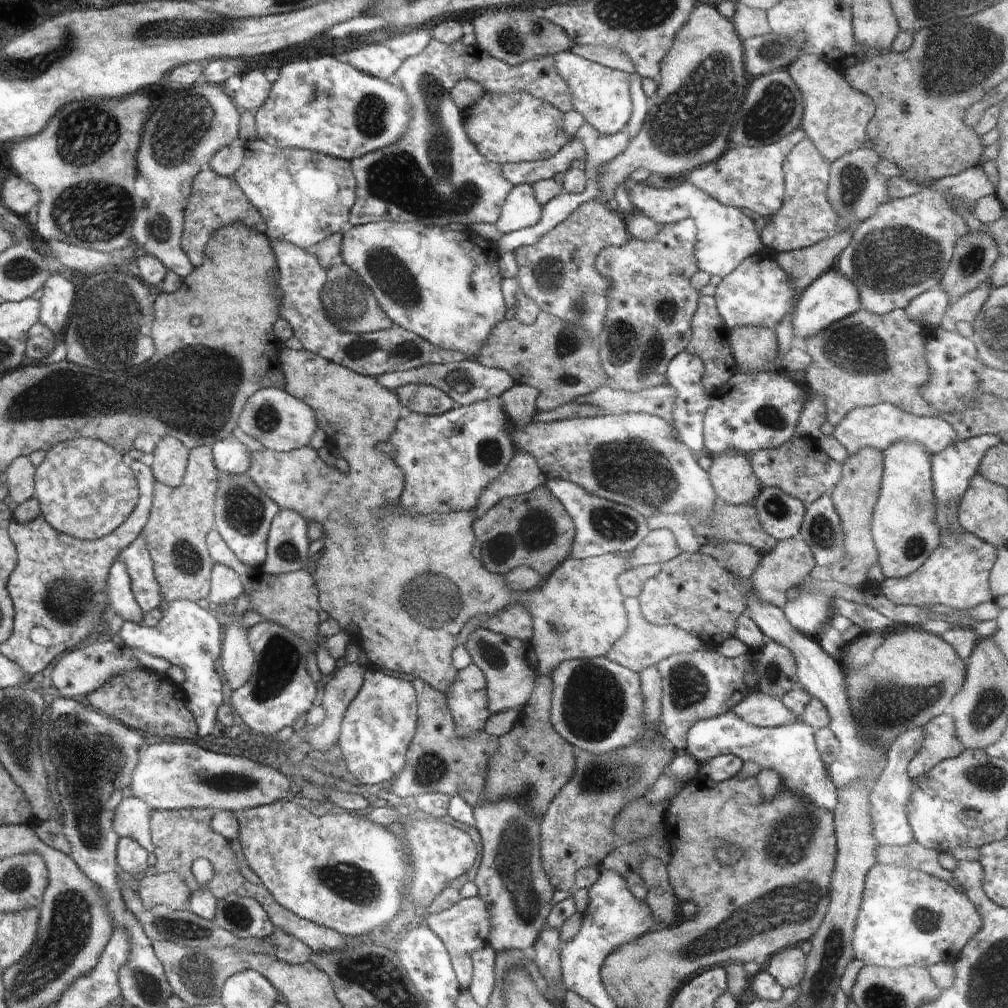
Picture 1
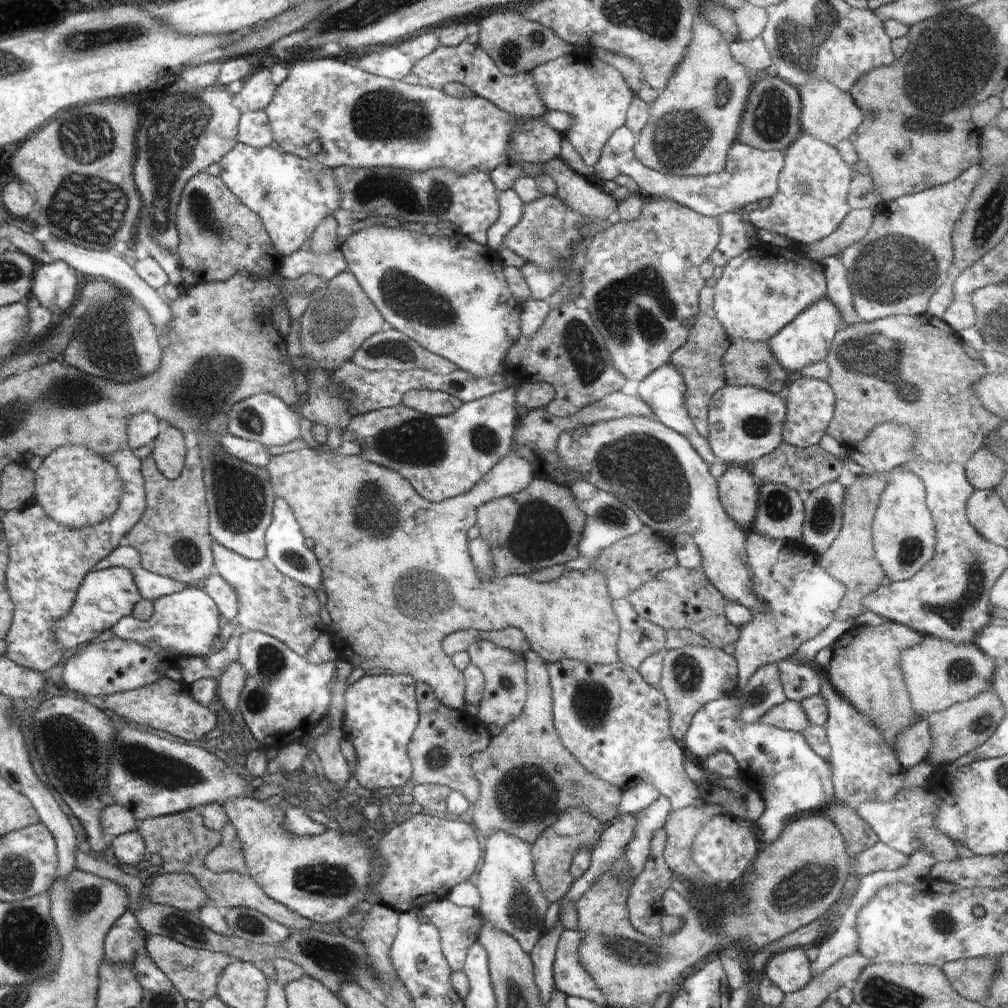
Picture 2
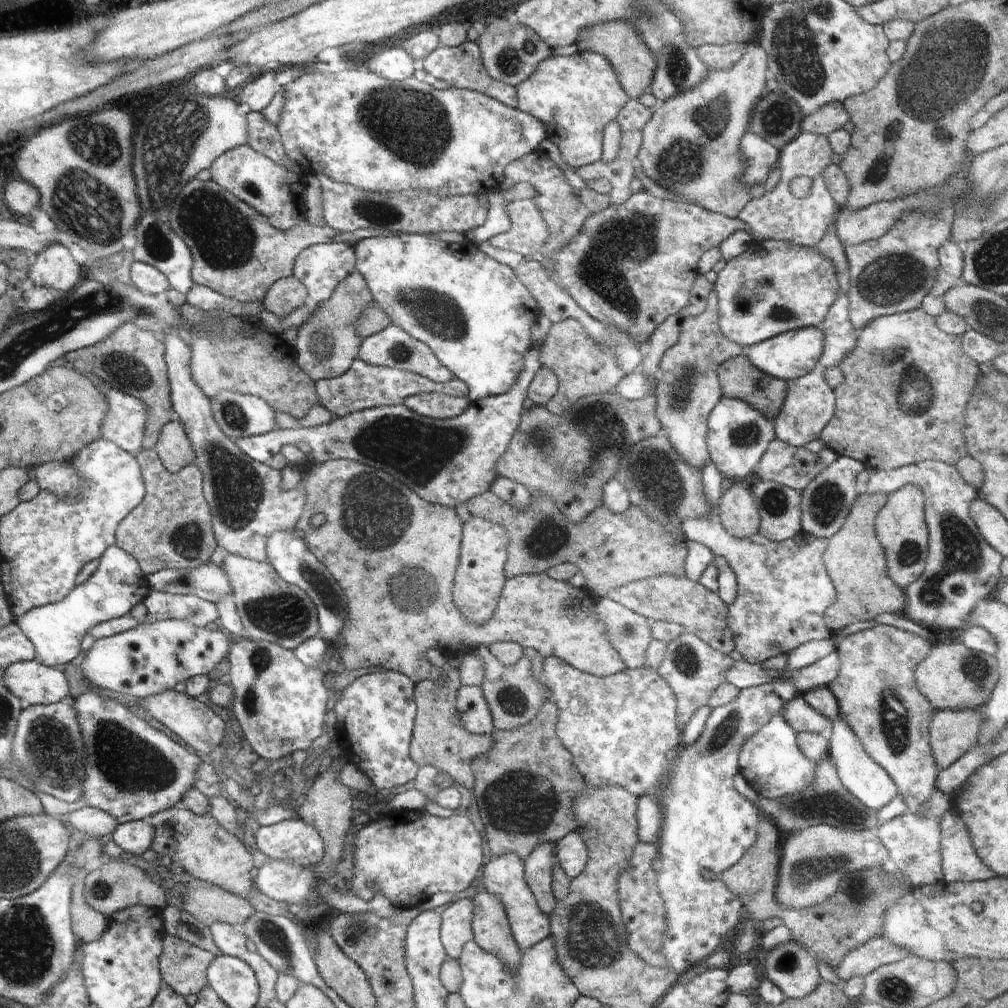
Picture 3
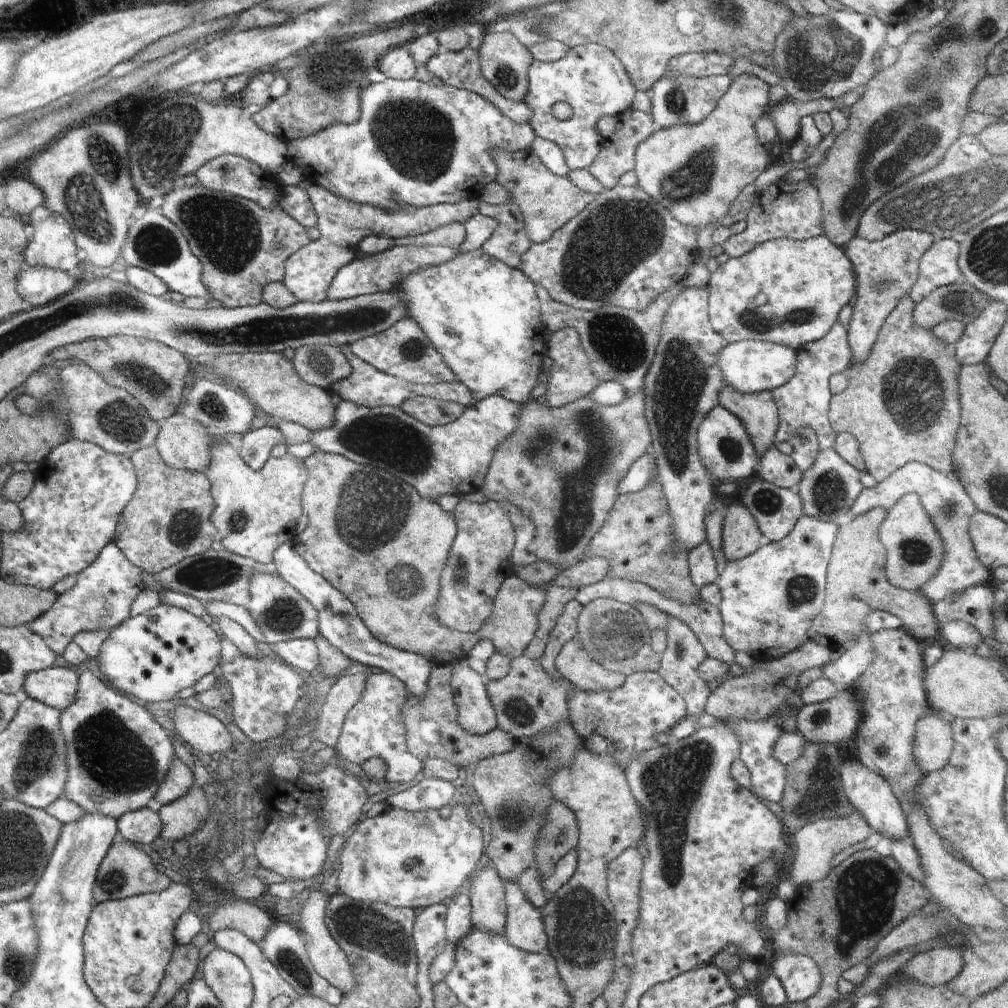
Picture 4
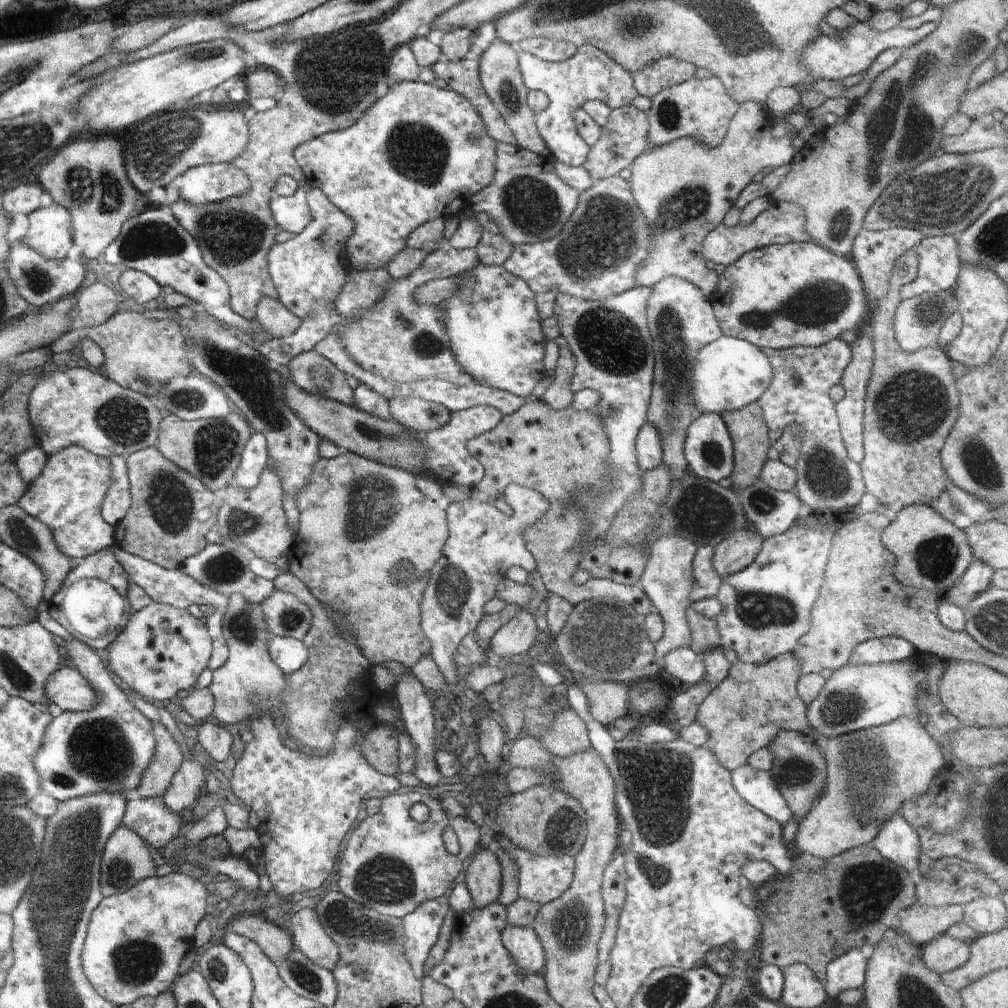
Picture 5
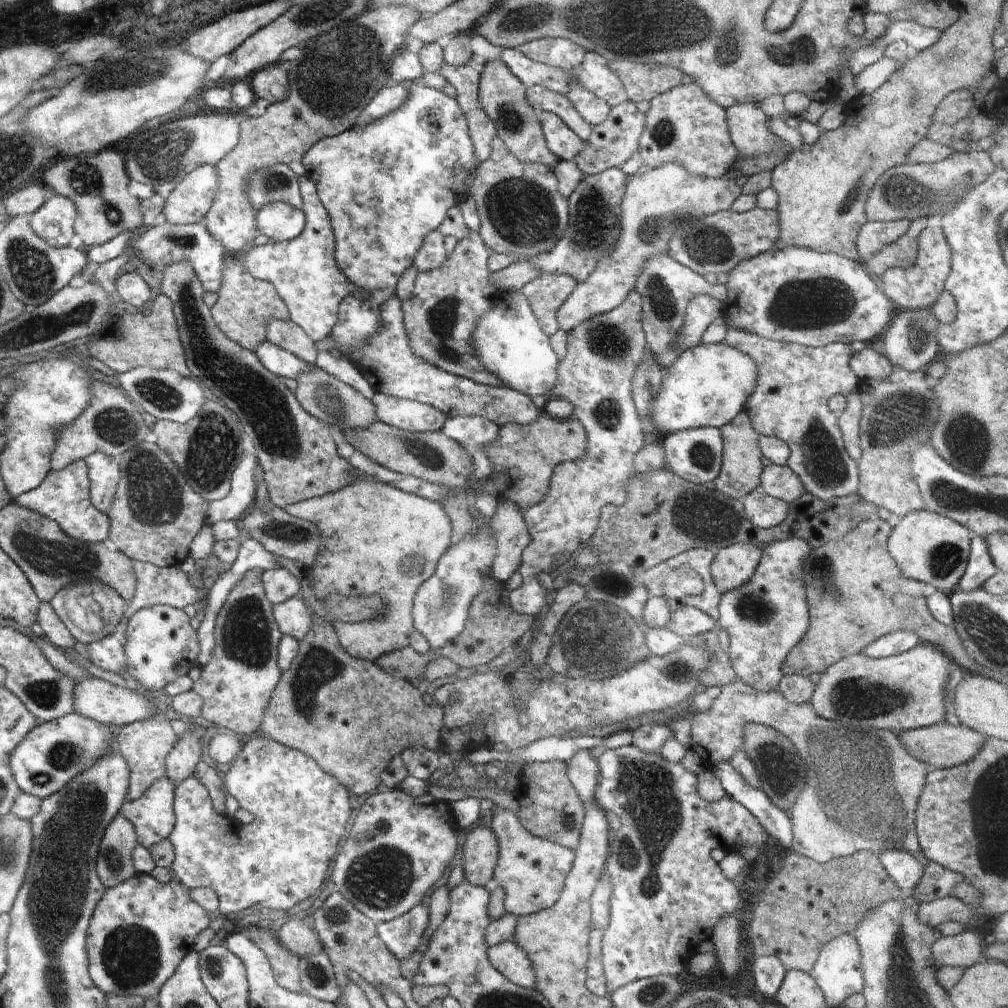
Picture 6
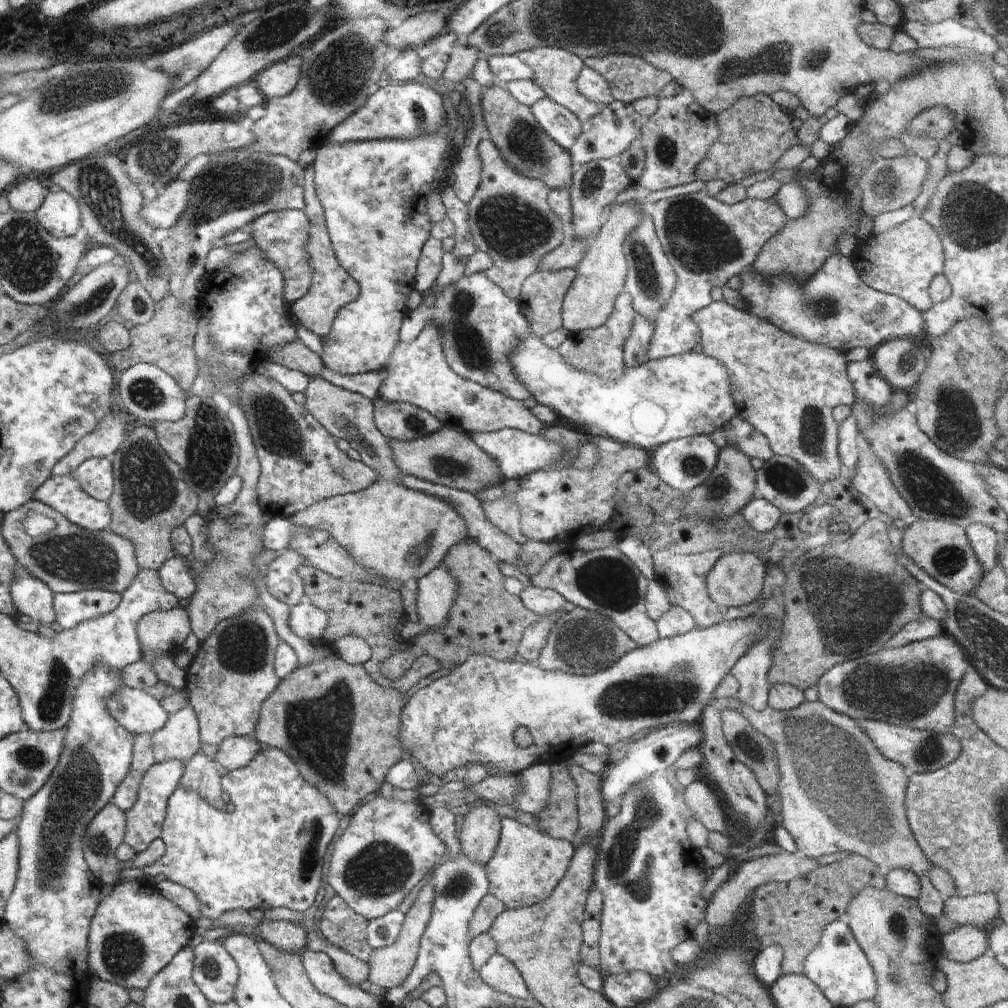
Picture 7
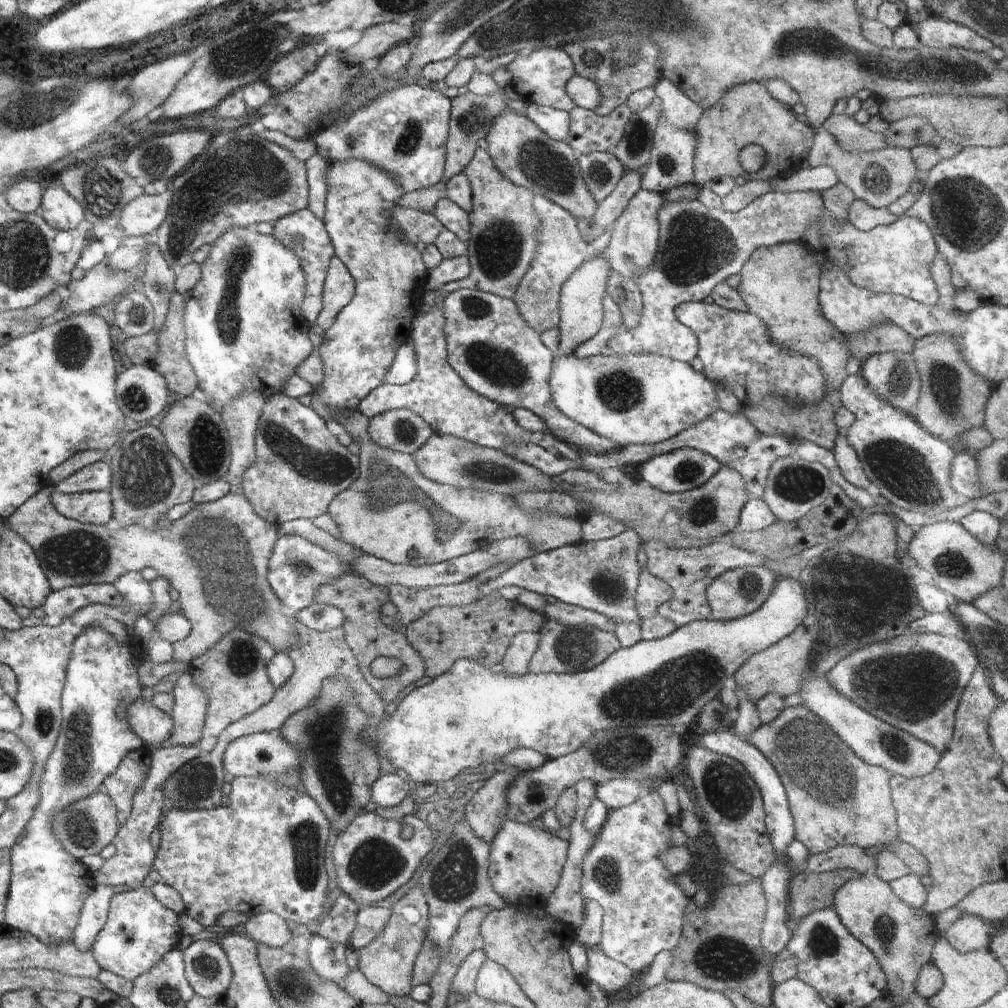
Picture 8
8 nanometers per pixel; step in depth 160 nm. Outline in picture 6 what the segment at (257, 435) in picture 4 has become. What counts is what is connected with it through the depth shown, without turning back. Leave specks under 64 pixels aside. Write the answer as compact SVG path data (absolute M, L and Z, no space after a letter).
M246 451L243 454L238 468L233 470L234 476L231 476L228 494L210 504L208 518L211 524L218 520L237 521L247 504L254 501L257 485L256 467L259 462L255 453Z

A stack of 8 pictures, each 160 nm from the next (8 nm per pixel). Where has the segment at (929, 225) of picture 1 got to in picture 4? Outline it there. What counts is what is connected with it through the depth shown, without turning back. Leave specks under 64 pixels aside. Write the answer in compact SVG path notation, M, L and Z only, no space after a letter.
M900 229L885 236L881 241L867 241L854 236L845 242L843 250L853 264L856 279L856 294L852 300L852 316L850 322L846 325L847 339L850 350L853 352L852 368L855 367L856 363L861 363L864 359L867 359L886 317L896 308L901 298L909 296L909 292L919 275L921 256L927 248L930 248L935 239L929 232L923 230Z

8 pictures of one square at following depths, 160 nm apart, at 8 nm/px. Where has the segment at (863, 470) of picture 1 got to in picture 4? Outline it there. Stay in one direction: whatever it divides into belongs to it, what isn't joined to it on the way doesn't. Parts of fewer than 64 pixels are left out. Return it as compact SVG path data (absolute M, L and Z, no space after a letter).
M871 508L851 521L838 524L838 534L828 564L828 584L826 584L826 606L822 614L813 618L808 629L810 640L823 644L830 650L842 648L852 634L858 632L862 614L874 608L888 610L902 620L903 628L923 645L938 642L950 647L940 636L939 626L931 602L920 591L907 591L888 584L886 580L887 552L880 544L878 528L889 512L884 508Z

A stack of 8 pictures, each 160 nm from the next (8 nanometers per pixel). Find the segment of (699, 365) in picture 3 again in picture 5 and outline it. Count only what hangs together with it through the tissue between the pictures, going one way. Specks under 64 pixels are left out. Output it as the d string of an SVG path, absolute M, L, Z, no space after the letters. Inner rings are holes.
M668 277L654 285L647 300L646 316L655 356L647 422L657 430L663 447L662 463L667 466L674 482L691 472L684 451L687 429L693 423L695 412L693 400L689 398L695 358L704 345L718 340L723 332L714 316L709 297L700 292L696 285L680 277ZM660 535L652 544L645 569L638 586L646 593L652 605L663 620L662 638L655 644L655 658L659 668L665 669L665 656L673 650L691 645L691 632L687 621L687 608L691 604L691 590L694 589L693 560L697 544L683 536Z

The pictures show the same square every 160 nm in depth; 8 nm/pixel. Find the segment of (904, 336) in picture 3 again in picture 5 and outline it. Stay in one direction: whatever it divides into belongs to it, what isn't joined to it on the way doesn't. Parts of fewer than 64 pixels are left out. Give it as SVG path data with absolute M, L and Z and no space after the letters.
M910 250L895 262L889 291L880 301L876 314L872 315L873 367L865 390L863 446L865 457L860 464L865 492L873 494L878 502L886 503L894 511L899 511L906 504L928 502L930 498L933 499L946 490L948 482L940 464L940 446L946 442L946 436L958 418L958 402L960 402L958 398L960 394L956 390L950 360L944 354L944 348L934 344L916 352L907 353L899 347L896 340L893 318L897 306L904 300L903 296L900 296L901 290L911 283L916 275L917 256L914 250Z

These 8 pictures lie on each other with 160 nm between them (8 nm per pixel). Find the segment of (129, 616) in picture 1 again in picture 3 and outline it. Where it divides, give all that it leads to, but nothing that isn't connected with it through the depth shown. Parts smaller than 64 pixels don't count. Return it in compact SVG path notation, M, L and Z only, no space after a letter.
M108 547L99 558L98 568L84 581L77 584L62 602L33 608L16 617L16 624L34 645L36 660L54 668L74 660L80 652L82 638L100 623L130 614L132 607L149 595L152 590L138 561L121 548Z

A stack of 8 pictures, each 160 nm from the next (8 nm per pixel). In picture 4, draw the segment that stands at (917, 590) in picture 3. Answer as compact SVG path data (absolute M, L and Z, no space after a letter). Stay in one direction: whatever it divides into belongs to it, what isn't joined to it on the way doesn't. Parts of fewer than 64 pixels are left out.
M912 463L898 468L892 476L876 484L876 488L863 488L862 492L856 497L852 508L846 513L847 522L855 516L874 508L874 506L884 506L887 511L890 506L904 494L908 492L918 492L922 498L922 504L939 533L943 542L943 563L931 576L931 579L924 583L920 591L932 606L948 597L954 597L965 593L972 587L980 585L992 586L992 570L990 570L981 560L977 558L970 535L969 520L977 511L975 504L960 482L960 479L950 472L950 474L940 474L935 468L924 466L922 463Z

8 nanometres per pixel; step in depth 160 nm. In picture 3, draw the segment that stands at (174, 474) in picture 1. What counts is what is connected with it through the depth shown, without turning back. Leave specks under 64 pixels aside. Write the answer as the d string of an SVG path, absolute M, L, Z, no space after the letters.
M168 422L168 428L160 431L160 440L156 442L156 454L160 456L164 468L168 472L178 472L182 470L186 464L194 462L194 452L192 446L186 438L184 426L180 422Z

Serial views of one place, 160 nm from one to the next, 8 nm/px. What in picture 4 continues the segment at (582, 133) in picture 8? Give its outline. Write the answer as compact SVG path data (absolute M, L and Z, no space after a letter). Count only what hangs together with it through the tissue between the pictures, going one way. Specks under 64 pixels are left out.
M634 108L626 109L616 117L617 125L615 132L610 135L609 139L603 139L598 156L596 156L594 162L588 168L590 174L593 174L606 190L618 185L618 180L622 174L626 174L628 170L633 170L637 146L647 136L659 129L656 122L654 122L654 118L648 116L644 111Z

